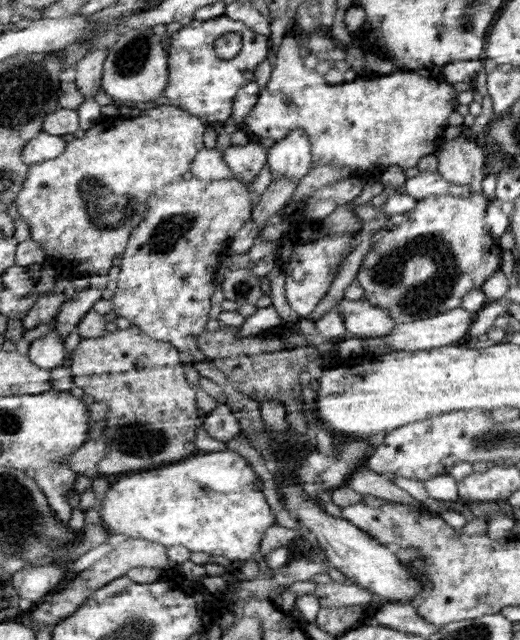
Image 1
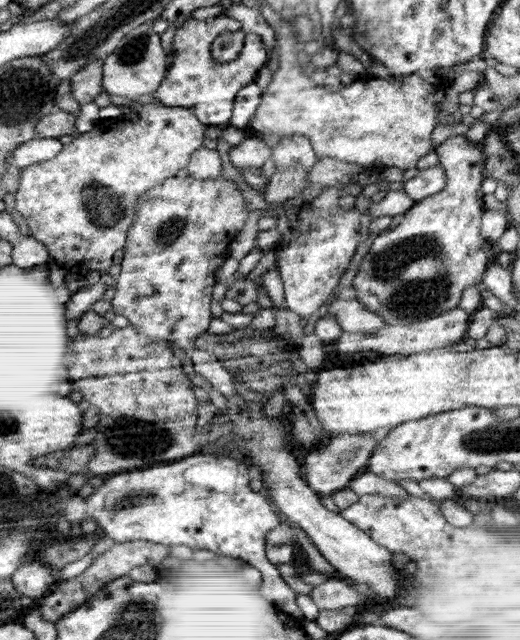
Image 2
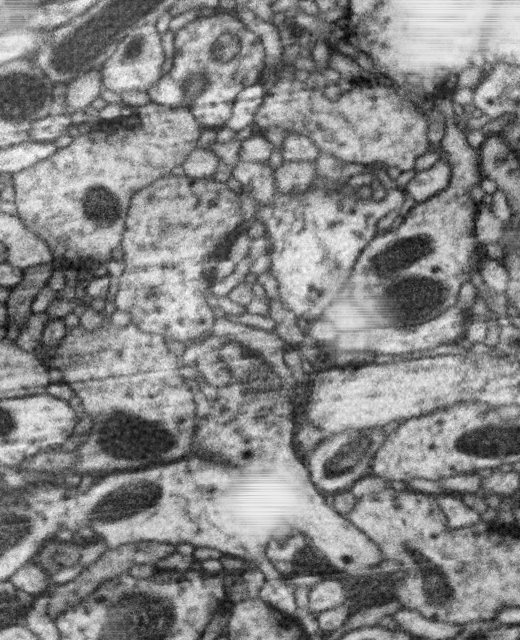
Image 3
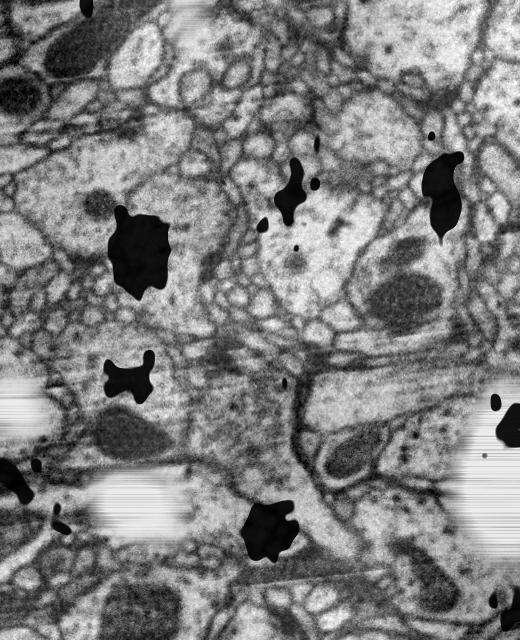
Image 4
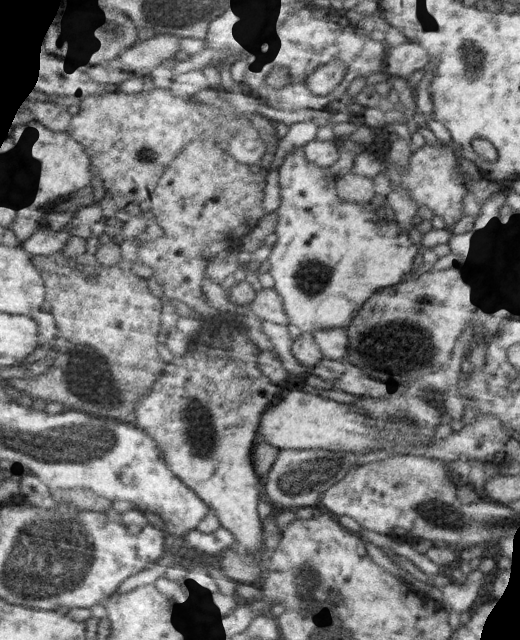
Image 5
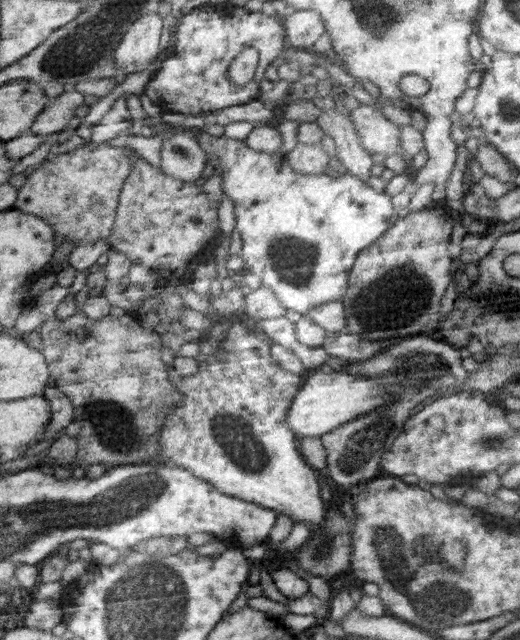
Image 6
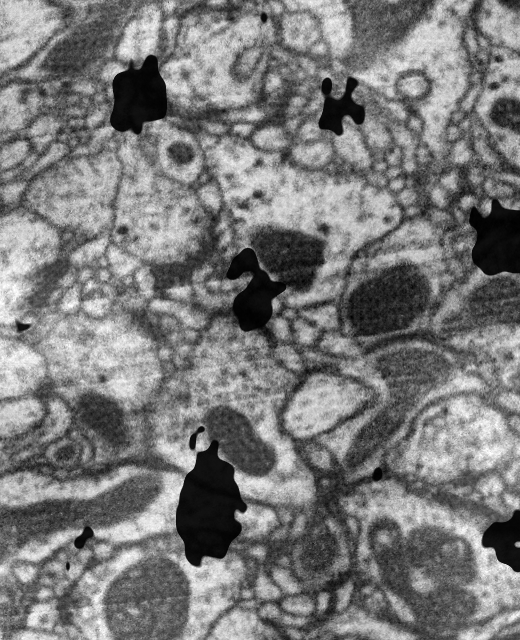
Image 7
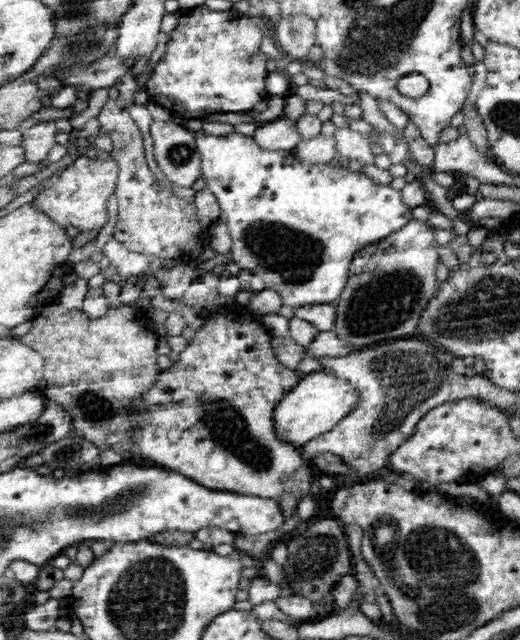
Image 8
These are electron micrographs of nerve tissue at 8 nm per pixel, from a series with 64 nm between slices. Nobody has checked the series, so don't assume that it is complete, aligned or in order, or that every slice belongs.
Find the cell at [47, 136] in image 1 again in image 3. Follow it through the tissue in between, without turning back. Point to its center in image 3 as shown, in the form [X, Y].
[10, 161]

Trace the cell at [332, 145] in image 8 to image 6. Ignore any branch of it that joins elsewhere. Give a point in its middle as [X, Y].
[306, 159]

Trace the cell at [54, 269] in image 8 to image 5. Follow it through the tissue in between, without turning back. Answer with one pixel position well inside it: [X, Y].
[60, 165]

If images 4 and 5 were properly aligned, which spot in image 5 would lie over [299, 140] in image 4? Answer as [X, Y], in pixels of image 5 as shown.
[358, 164]

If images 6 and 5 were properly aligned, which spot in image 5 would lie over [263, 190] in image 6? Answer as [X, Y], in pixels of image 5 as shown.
[307, 199]

